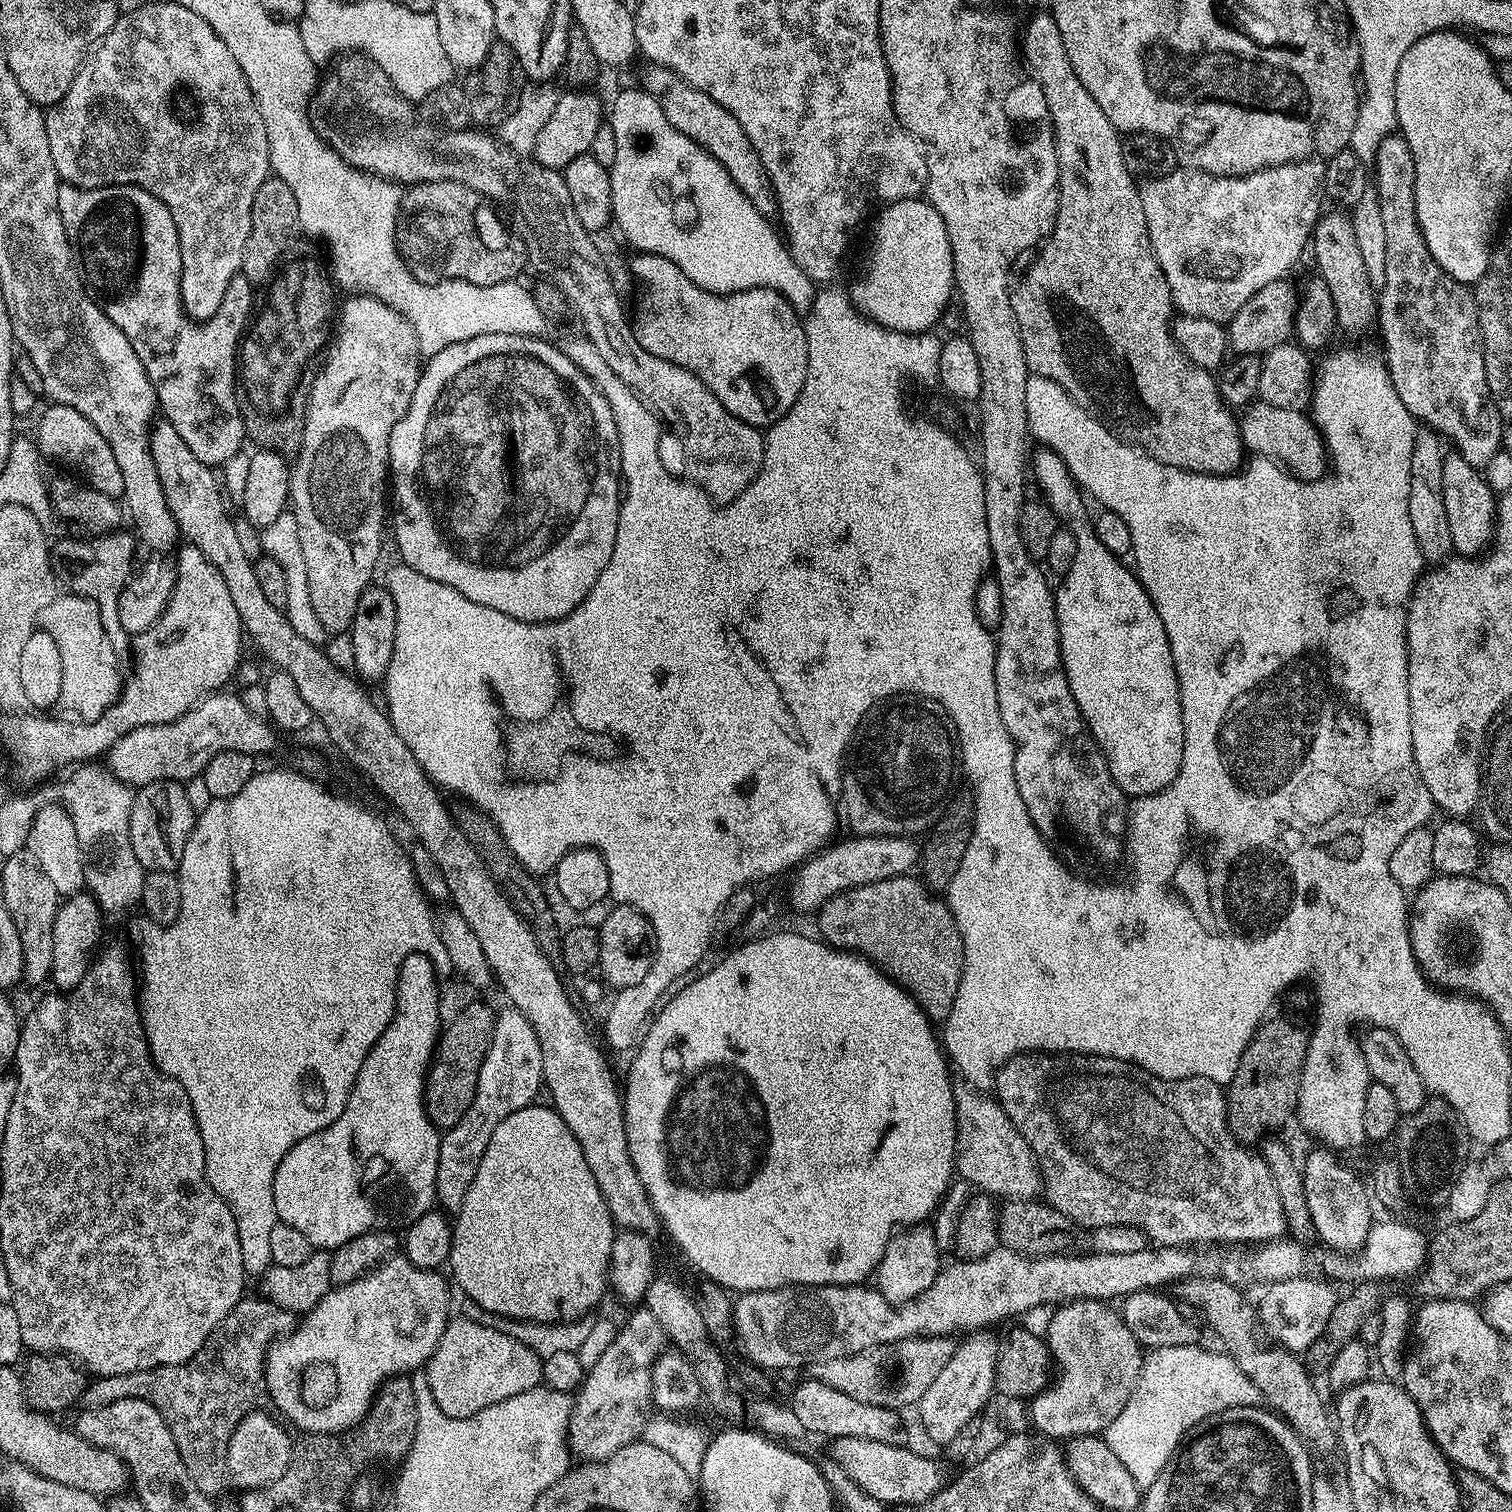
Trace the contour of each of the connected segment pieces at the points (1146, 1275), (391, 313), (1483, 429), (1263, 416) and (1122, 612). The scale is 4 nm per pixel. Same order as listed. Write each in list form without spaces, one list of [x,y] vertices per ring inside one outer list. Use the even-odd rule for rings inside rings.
[[[997,1246],[990,1250],[988,1254],[977,1260],[961,1260],[952,1262],[952,1265],[941,1267],[940,1273],[934,1278],[934,1282],[922,1294],[918,1294],[916,1300],[909,1304],[899,1306],[890,1304],[888,1299],[881,1292],[876,1291],[875,1287],[865,1286],[864,1284],[788,1284],[785,1288],[771,1288],[761,1292],[745,1292],[735,1297],[732,1306],[732,1326],[734,1329],[734,1340],[740,1343],[740,1348],[744,1351],[744,1356],[749,1365],[763,1370],[770,1368],[800,1368],[803,1369],[814,1362],[822,1362],[826,1358],[842,1358],[850,1354],[858,1354],[858,1350],[866,1350],[870,1346],[882,1346],[890,1342],[898,1342],[906,1338],[915,1336],[942,1336],[951,1335],[957,1329],[964,1330],[984,1330],[989,1326],[987,1324],[996,1324],[999,1320],[1004,1320],[1007,1316],[1019,1317],[1021,1314],[1027,1314],[1034,1306],[1059,1306],[1069,1300],[1103,1300],[1112,1302],[1112,1299],[1123,1298],[1134,1294],[1135,1292],[1147,1292],[1149,1290],[1158,1290],[1173,1282],[1193,1275],[1197,1271],[1195,1251],[1189,1250],[1184,1246],[1147,1246],[1142,1250],[1137,1250],[1132,1254],[1110,1254],[1089,1251],[1088,1256],[1072,1256],[1073,1254],[1057,1254],[1055,1256],[1023,1256],[1021,1252],[1015,1252],[1003,1246]]]
[[[352,294],[347,297],[349,300],[343,301],[342,307],[338,312],[338,327],[334,332],[334,339],[331,341],[330,347],[327,349],[326,357],[328,361],[324,364],[324,369],[320,372],[320,377],[312,384],[312,389],[308,392],[308,400],[306,399],[306,407],[304,409],[304,433],[302,434],[302,442],[300,443],[300,451],[295,453],[294,463],[290,468],[290,475],[292,477],[292,491],[290,493],[290,511],[298,530],[298,542],[302,542],[302,558],[306,562],[306,582],[308,583],[308,601],[316,615],[316,623],[322,629],[329,628],[332,632],[347,633],[352,626],[352,619],[358,610],[358,598],[365,592],[365,590],[373,583],[372,571],[376,568],[376,563],[380,560],[380,539],[384,536],[384,500],[386,504],[386,497],[390,492],[390,465],[388,462],[388,447],[390,446],[390,434],[394,430],[394,426],[402,418],[402,414],[406,414],[406,410],[410,406],[410,398],[414,398],[414,390],[420,381],[420,374],[422,371],[422,357],[420,355],[420,347],[418,346],[418,334],[414,334],[414,326],[410,326],[410,322],[406,322],[406,318],[402,314],[398,314],[390,306],[386,306],[386,302],[382,302],[377,296],[370,296],[367,294]]]
[[[1399,134],[1387,136],[1385,140],[1378,146],[1376,158],[1374,161],[1374,191],[1378,198],[1378,206],[1382,206],[1382,223],[1384,233],[1386,234],[1386,274],[1384,282],[1378,292],[1378,329],[1384,338],[1384,352],[1382,351],[1382,359],[1388,366],[1388,373],[1394,382],[1394,390],[1398,394],[1398,398],[1402,398],[1402,406],[1406,406],[1406,410],[1410,410],[1410,414],[1415,416],[1417,421],[1436,420],[1434,425],[1435,431],[1439,433],[1445,441],[1452,440],[1451,447],[1460,453],[1460,456],[1466,458],[1466,462],[1470,462],[1470,466],[1484,470],[1487,469],[1492,459],[1502,451],[1504,442],[1504,421],[1500,419],[1500,409],[1496,407],[1495,400],[1492,399],[1492,391],[1486,382],[1486,370],[1484,369],[1484,339],[1480,333],[1480,323],[1478,322],[1478,310],[1476,309],[1476,298],[1473,289],[1467,284],[1459,284],[1454,278],[1450,278],[1450,274],[1446,274],[1446,270],[1442,270],[1442,266],[1438,266],[1438,262],[1434,262],[1434,258],[1430,254],[1430,250],[1424,241],[1422,230],[1418,226],[1418,218],[1416,217],[1416,198],[1414,196],[1414,154],[1410,154],[1410,146],[1406,142],[1406,138]]]
[[[1253,402],[1239,413],[1238,419],[1240,422],[1240,437],[1249,453],[1257,452],[1260,456],[1273,456],[1274,459],[1289,464],[1292,467],[1291,475],[1301,482],[1318,480],[1325,475],[1326,449],[1324,447],[1324,437],[1320,435],[1319,428],[1313,424],[1311,415],[1305,414],[1298,408],[1286,410],[1282,406]]]
[[[1039,447],[1033,453],[1030,460],[1030,470],[1042,490],[1042,498],[1055,514],[1057,521],[1067,529],[1074,538],[1076,549],[1074,550],[1074,562],[1070,562],[1070,570],[1059,581],[1060,589],[1055,589],[1056,597],[1056,621],[1058,622],[1058,634],[1060,635],[1060,657],[1064,663],[1064,673],[1068,679],[1070,690],[1074,694],[1074,702],[1078,702],[1078,710],[1082,714],[1085,725],[1092,737],[1095,738],[1096,744],[1100,747],[1100,752],[1106,758],[1110,766],[1110,774],[1114,782],[1124,792],[1125,797],[1135,798],[1137,796],[1149,796],[1155,792],[1160,792],[1170,782],[1174,782],[1176,775],[1180,773],[1182,766],[1182,750],[1184,749],[1184,719],[1182,718],[1182,706],[1180,705],[1180,687],[1178,686],[1178,674],[1174,666],[1174,658],[1170,654],[1170,642],[1166,638],[1166,626],[1162,626],[1162,618],[1158,618],[1158,610],[1154,602],[1146,594],[1146,590],[1140,584],[1140,577],[1131,567],[1124,565],[1125,561],[1116,556],[1102,542],[1098,542],[1097,532],[1093,530],[1093,517],[1091,511],[1088,512],[1084,502],[1085,497],[1079,488],[1079,485],[1073,479],[1069,468],[1058,454],[1054,454],[1049,448]]]

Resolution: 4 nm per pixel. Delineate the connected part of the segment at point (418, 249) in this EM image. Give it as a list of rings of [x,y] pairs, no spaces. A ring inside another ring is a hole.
[[[449,180],[413,184],[403,193],[400,219],[396,221],[396,245],[409,270],[427,284],[436,284],[439,280],[465,280],[474,286],[494,286],[498,282],[516,280],[519,272],[526,268],[524,243],[510,231],[497,205],[470,190],[470,186]]]

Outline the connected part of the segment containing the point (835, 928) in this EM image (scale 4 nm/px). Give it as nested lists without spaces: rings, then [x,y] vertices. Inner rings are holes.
[[[909,874],[840,892],[825,902],[815,913],[814,919],[820,927],[819,939],[825,944],[845,952],[855,952],[865,960],[872,961],[888,979],[895,980],[913,996],[929,1020],[943,1022],[948,1019],[954,998],[958,994],[964,969],[964,947],[951,907],[945,901],[943,904],[940,899],[939,895],[930,891],[927,884]]]

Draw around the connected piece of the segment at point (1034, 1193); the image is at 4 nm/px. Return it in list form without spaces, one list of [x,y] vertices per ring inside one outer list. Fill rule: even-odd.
[[[967,1086],[956,1088],[956,1172],[968,1184],[973,1184],[973,1189],[987,1194],[993,1198],[1004,1200],[1034,1200],[1041,1195],[1042,1181],[1040,1167],[1036,1165],[1026,1138],[1010,1122],[1010,1118],[1004,1113],[1004,1108],[995,1099],[981,1094],[977,1089]]]

